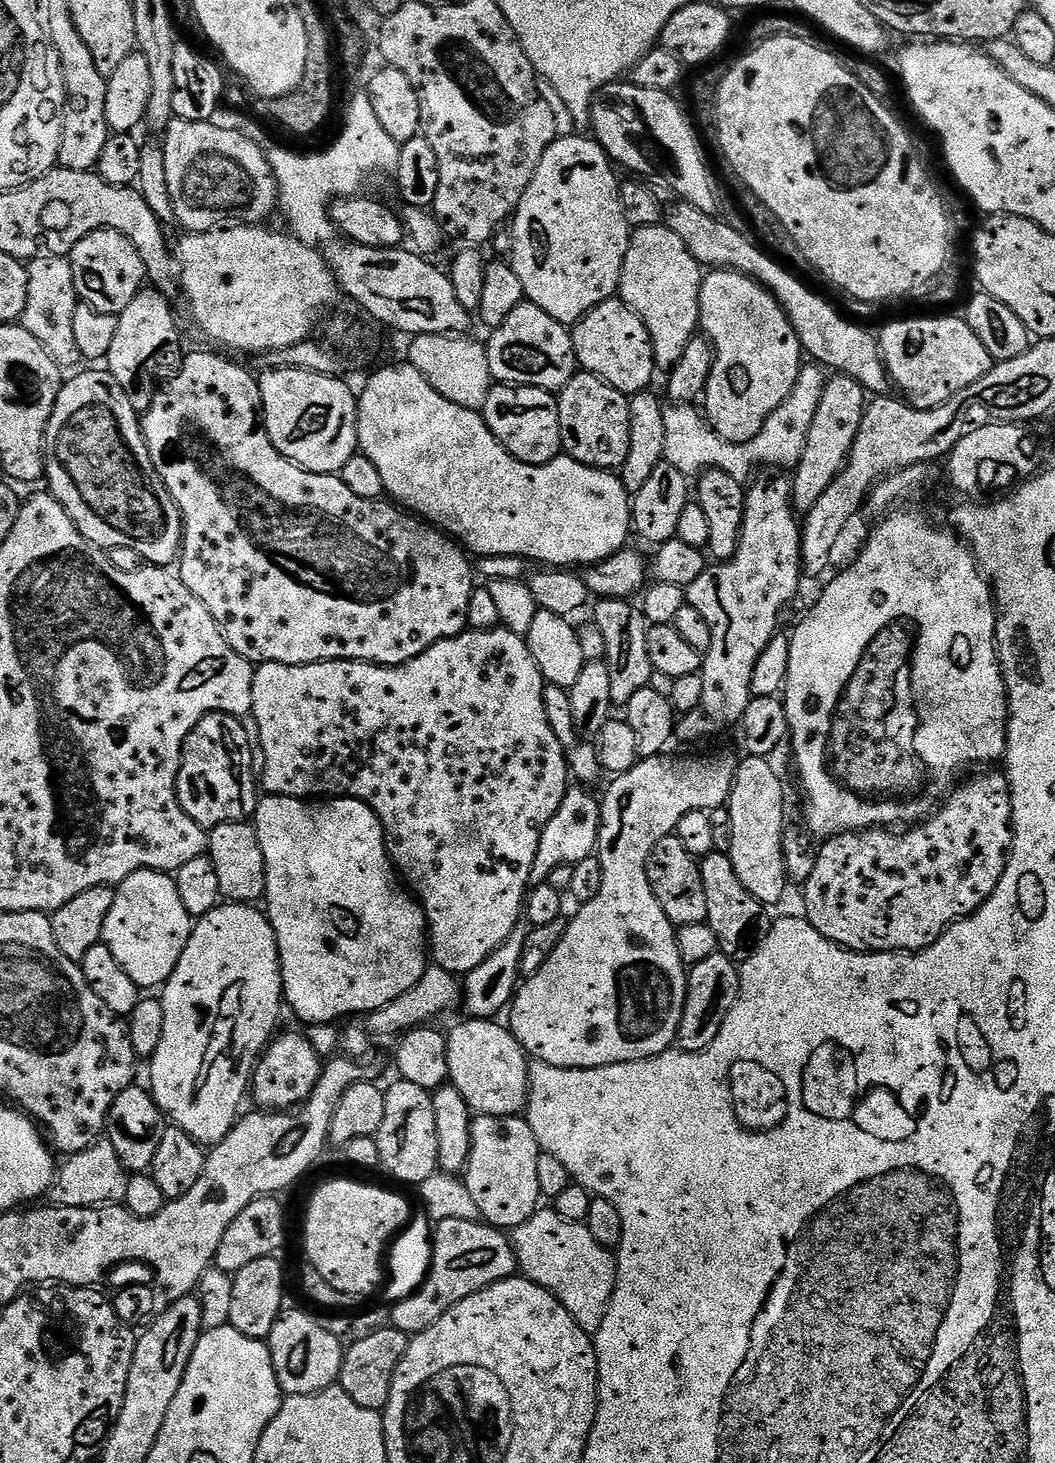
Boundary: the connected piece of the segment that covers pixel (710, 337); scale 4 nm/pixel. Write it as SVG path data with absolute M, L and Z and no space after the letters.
M712 270L705 275L700 287L699 331L712 344L712 351L716 353L702 397L707 422L717 435L730 443L749 442L762 430L770 414L782 406L783 400L798 382L802 365L798 334L784 313L784 307L760 281L731 270Z

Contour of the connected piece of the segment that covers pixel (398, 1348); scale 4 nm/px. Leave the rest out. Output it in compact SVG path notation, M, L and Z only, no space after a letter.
M385 1326L371 1332L366 1338L351 1341L344 1354L338 1387L346 1394L350 1394L350 1398L354 1398L354 1402L362 1406L362 1410L383 1413L384 1407L390 1402L390 1386L406 1354L409 1339L409 1333Z

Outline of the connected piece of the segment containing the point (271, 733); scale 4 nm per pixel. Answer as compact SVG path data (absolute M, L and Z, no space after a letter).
M503 626L491 628L489 632L465 630L459 636L449 640L438 641L437 644L430 646L425 652L414 657L413 660L408 660L404 664L395 666L362 664L359 660L322 660L319 664L262 664L252 673L251 713L258 722L260 745L264 751L263 791L273 796L299 796L301 798L348 797L370 806L370 810L374 810L374 814L380 820L380 825L384 828L384 841L388 847L388 857L391 858L397 873L406 881L407 887L411 889L416 899L419 900L420 907L424 910L424 916L428 919L431 959L434 961L435 967L453 974L467 974L473 972L478 966L482 966L482 962L486 962L486 958L490 954L494 954L494 950L498 950L498 946L505 944L512 931L521 923L522 909L532 879L534 858L538 854L538 842L542 842L542 830L546 830L546 822L550 822L550 818L554 818L554 814L558 814L558 810L562 806L562 798L568 793L570 787L570 781L568 781L570 769L567 755L564 747L558 742L554 730L550 730L550 722L546 718L546 706L544 705L545 683L544 675L538 670L538 662L534 662L534 654L530 654L527 639L514 634L509 628Z

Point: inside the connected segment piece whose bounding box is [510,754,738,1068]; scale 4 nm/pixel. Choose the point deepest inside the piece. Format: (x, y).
(613, 991)

